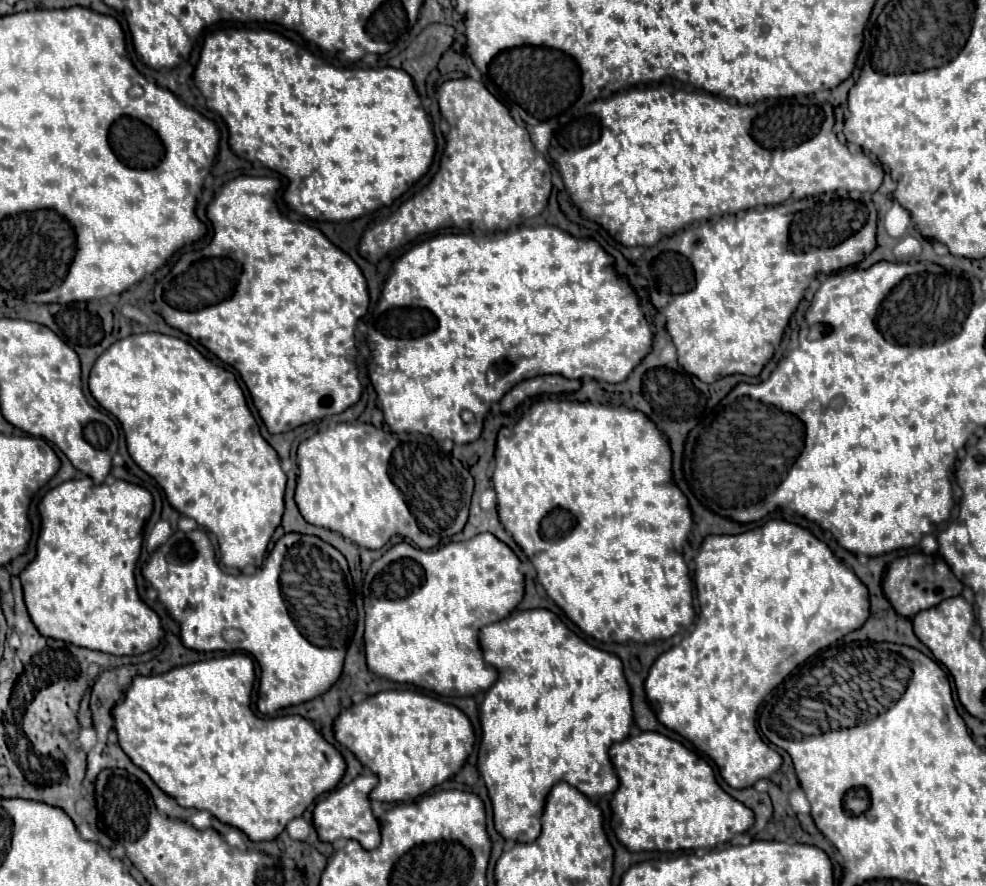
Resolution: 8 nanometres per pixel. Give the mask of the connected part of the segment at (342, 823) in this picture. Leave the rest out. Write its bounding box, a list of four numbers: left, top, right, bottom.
[312,772,380,850]

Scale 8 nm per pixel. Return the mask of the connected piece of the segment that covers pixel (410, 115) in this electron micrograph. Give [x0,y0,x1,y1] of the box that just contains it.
[194,28,436,222]

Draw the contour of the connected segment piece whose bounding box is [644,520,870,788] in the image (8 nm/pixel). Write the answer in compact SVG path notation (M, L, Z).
M770 520L740 536L704 538L694 558L694 586L702 606L698 622L686 640L652 664L644 682L646 700L656 710L660 724L678 732L718 766L726 784L750 788L782 764L780 754L758 736L756 710L760 702L798 664L866 622L870 608L866 586L838 562L824 542L784 520Z

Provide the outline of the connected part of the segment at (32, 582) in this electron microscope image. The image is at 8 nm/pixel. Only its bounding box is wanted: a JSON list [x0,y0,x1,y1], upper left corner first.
[20,476,164,656]

